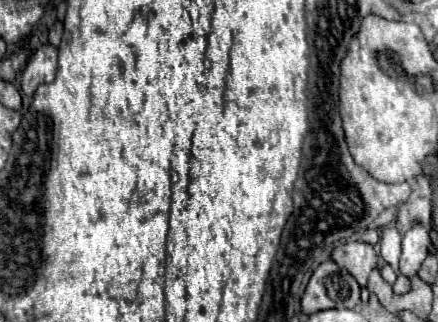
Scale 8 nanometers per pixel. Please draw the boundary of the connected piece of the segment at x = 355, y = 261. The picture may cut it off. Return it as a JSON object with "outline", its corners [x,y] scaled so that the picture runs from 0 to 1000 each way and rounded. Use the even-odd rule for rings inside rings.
{"outline":[[[795,752],[795,758],[767,764],[753,801],[772,826],[795,839],[817,870],[822,888],[836,888],[840,851],[849,845],[849,832],[863,826],[863,789],[854,764],[836,752]]]}

